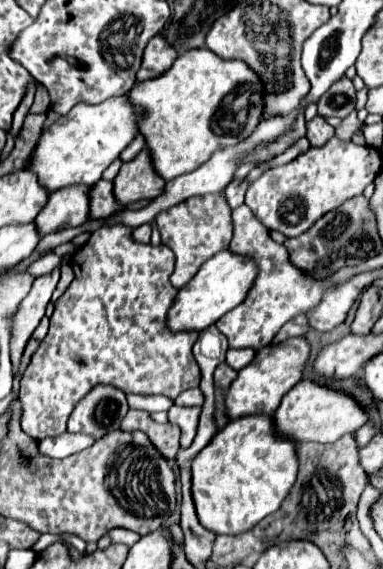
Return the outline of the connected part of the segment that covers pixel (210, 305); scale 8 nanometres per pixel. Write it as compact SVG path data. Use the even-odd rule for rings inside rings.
M222 251L214 257L210 257L200 271L194 275L194 279L190 281L190 285L186 285L178 295L176 301L170 309L170 317L168 317L168 327L170 329L182 329L182 331L202 331L210 325L214 325L224 313L228 313L230 309L234 309L236 305L240 305L254 279L256 279L258 267L250 257L232 253L232 251Z

